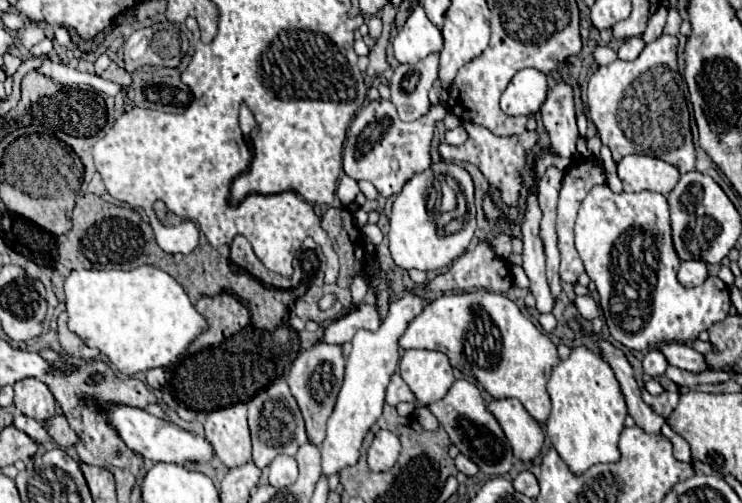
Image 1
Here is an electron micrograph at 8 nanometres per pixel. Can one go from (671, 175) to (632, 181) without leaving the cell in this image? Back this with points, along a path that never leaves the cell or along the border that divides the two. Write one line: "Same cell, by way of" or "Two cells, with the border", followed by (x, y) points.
Same cell, by way of (632, 177)

